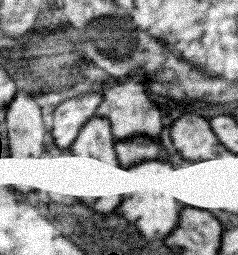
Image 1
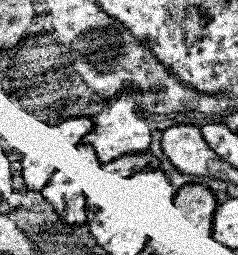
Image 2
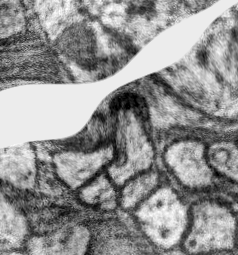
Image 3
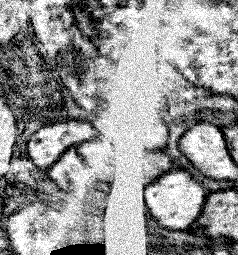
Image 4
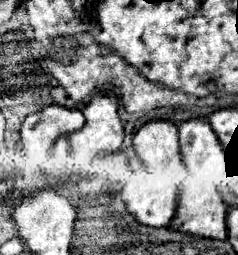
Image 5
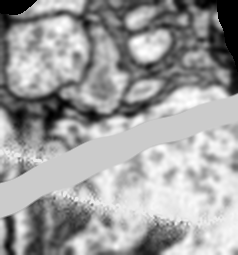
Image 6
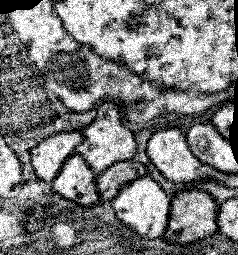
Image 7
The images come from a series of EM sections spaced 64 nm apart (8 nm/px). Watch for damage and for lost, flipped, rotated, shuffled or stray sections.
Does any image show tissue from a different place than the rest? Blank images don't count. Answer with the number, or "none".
6

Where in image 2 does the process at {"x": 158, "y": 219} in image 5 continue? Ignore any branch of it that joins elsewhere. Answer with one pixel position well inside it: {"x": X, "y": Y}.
{"x": 122, "y": 227}

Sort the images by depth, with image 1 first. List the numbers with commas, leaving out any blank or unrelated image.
1, 2, 7, 3, 4, 5

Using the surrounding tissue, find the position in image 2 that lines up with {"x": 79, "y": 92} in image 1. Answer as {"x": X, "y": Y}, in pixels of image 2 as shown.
{"x": 66, "y": 121}

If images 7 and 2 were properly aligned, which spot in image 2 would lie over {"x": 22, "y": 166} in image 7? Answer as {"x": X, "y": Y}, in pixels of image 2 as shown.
{"x": 13, "y": 167}

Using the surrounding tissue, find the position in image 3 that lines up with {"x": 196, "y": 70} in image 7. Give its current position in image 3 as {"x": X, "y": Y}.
{"x": 231, "y": 104}

